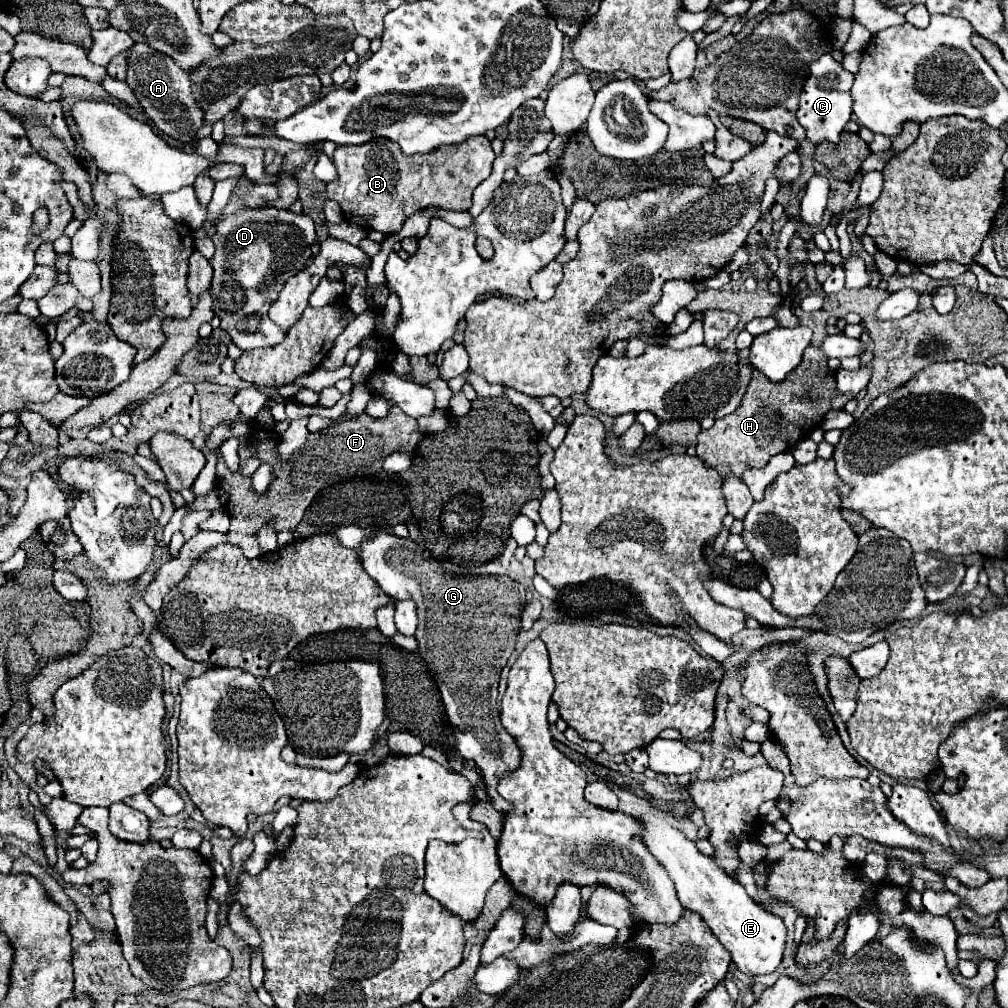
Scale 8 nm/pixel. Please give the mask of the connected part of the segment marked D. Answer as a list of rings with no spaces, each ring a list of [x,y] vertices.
[[[247,207],[225,215],[225,219],[217,223],[217,233],[211,239],[215,243],[215,255],[209,259],[215,271],[211,295],[213,313],[221,319],[221,329],[225,329],[243,351],[281,343],[285,331],[269,319],[267,311],[279,297],[287,279],[313,257],[311,245],[317,241],[313,219],[305,213],[295,215],[287,209]]]

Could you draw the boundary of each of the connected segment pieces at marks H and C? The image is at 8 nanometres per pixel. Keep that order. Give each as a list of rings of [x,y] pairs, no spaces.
[[[807,347],[801,365],[781,383],[769,381],[761,371],[753,369],[747,393],[741,405],[727,417],[717,419],[715,425],[699,433],[697,457],[721,477],[733,473],[741,475],[747,467],[763,467],[773,455],[793,451],[795,445],[821,427],[827,411],[843,409],[855,395],[841,395],[835,379],[827,367],[827,355],[819,347]]]
[[[829,53],[811,61],[809,77],[799,95],[797,121],[805,127],[807,139],[813,145],[819,145],[821,141],[831,141],[831,143],[839,141],[839,133],[851,119],[851,83],[853,75],[845,71],[843,65],[837,63]]]

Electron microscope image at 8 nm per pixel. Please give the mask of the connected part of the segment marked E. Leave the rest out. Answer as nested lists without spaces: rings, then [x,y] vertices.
[[[635,815],[635,819],[643,825],[641,841],[649,849],[649,853],[665,867],[671,877],[679,903],[683,909],[699,913],[707,923],[711,933],[719,939],[719,943],[731,953],[735,967],[745,975],[765,975],[773,973],[785,949],[787,929],[783,921],[765,909],[761,909],[743,889],[743,885],[727,875],[711,857],[703,855],[693,841],[689,841],[677,827],[673,827],[667,819],[659,815]]]

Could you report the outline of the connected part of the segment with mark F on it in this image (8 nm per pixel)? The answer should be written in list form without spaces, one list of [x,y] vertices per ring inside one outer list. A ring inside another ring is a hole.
[[[391,407],[391,413],[387,417],[373,419],[367,413],[361,413],[357,419],[343,421],[335,427],[323,429],[319,433],[311,433],[311,437],[305,441],[303,447],[299,447],[289,461],[281,461],[277,451],[277,439],[271,431],[255,429],[253,435],[249,435],[247,441],[239,447],[239,471],[231,471],[225,465],[225,459],[215,447],[211,453],[217,457],[217,487],[229,495],[225,509],[231,517],[231,529],[227,543],[239,547],[245,557],[259,557],[265,553],[265,549],[257,543],[257,533],[263,525],[271,523],[273,531],[293,531],[297,523],[301,521],[305,509],[311,505],[315,495],[321,489],[327,489],[339,481],[355,479],[359,475],[371,475],[371,471],[379,471],[383,465],[383,459],[391,455],[401,443],[409,441],[411,433],[418,430],[417,420],[409,417],[399,407]],[[257,457],[261,463],[273,463],[273,477],[263,495],[253,495],[251,477],[243,477],[241,469],[245,467],[245,461]]]

